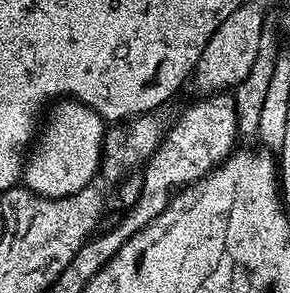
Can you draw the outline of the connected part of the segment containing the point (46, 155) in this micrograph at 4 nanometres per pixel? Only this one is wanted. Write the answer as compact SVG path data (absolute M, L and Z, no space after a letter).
M74 99L56 100L46 110L37 140L26 158L22 184L44 197L68 197L81 191L96 180L95 172L103 165L104 140L105 122L100 113Z

